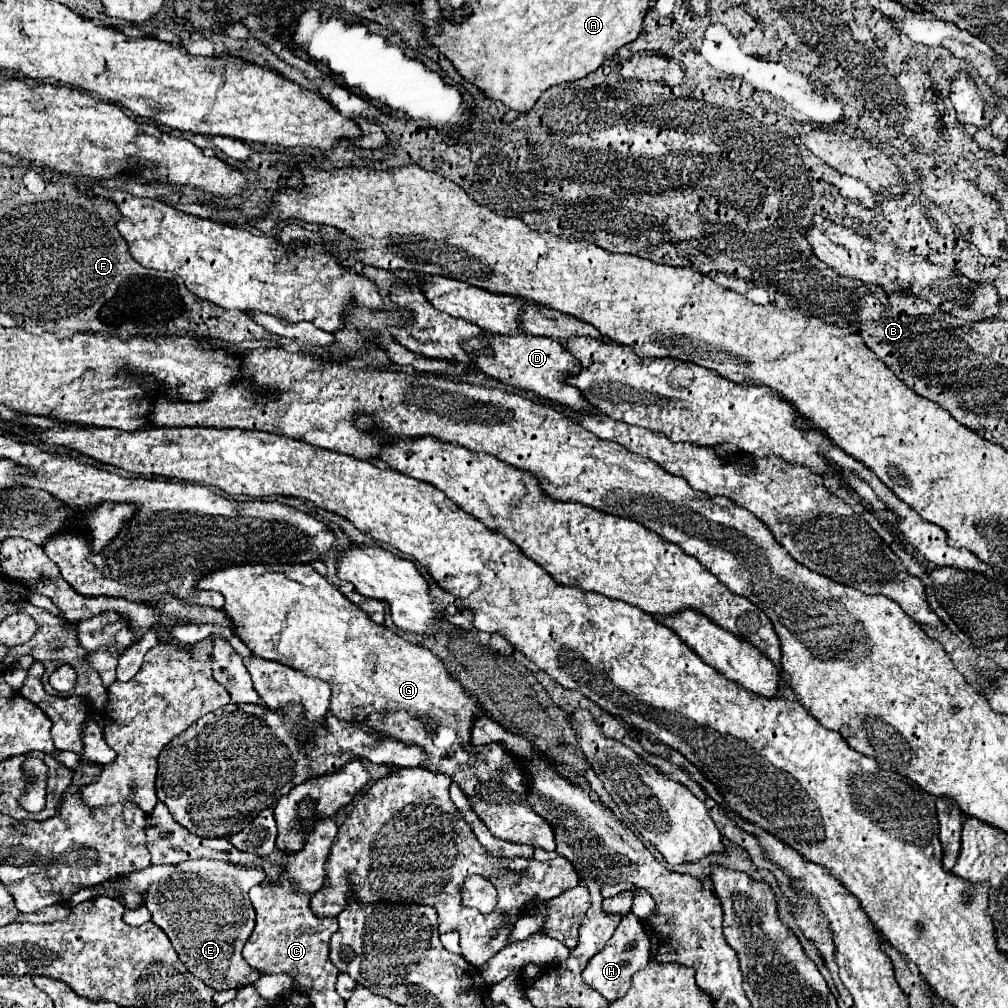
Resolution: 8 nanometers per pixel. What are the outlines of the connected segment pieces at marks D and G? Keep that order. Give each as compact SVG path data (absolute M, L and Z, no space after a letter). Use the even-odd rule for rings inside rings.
M526 333L520 335L482 335L478 339L472 339L464 343L464 349L476 361L478 369L506 385L524 389L534 393L540 399L554 401L562 407L568 407L572 411L594 411L590 403L576 391L576 387L570 387L564 383L568 375L578 373L578 361L568 355L568 351L562 351L562 345L550 337L532 337ZM482 351L482 353L480 353Z
M226 565L202 577L196 587L224 595L224 613L232 621L234 633L256 657L278 661L302 671L308 677L328 681L332 687L330 711L338 719L360 723L368 733L390 737L404 745L422 747L428 757L424 761L428 771L446 773L454 783L458 783L472 811L484 821L494 837L518 845L540 847L544 851L556 849L552 827L548 827L548 823L544 825L544 819L540 819L534 811L528 811L522 803L526 791L526 777L522 767L514 763L514 759L508 757L504 747L498 743L480 747L472 747L468 743L474 719L472 715L482 709L476 705L472 695L466 693L462 685L450 677L442 661L428 649L404 641L384 625L376 625L368 613L350 603L346 595L338 591L338 587L328 583L328 579L318 575L310 565Z

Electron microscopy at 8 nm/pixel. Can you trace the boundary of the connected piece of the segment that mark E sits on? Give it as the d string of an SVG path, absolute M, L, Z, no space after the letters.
M196 859L180 863L170 879L152 883L144 893L152 923L168 935L188 971L214 991L240 989L260 979L260 973L244 961L242 947L254 927L254 907L248 899L248 891L252 885L262 883L262 879L264 873L254 867L246 869Z

